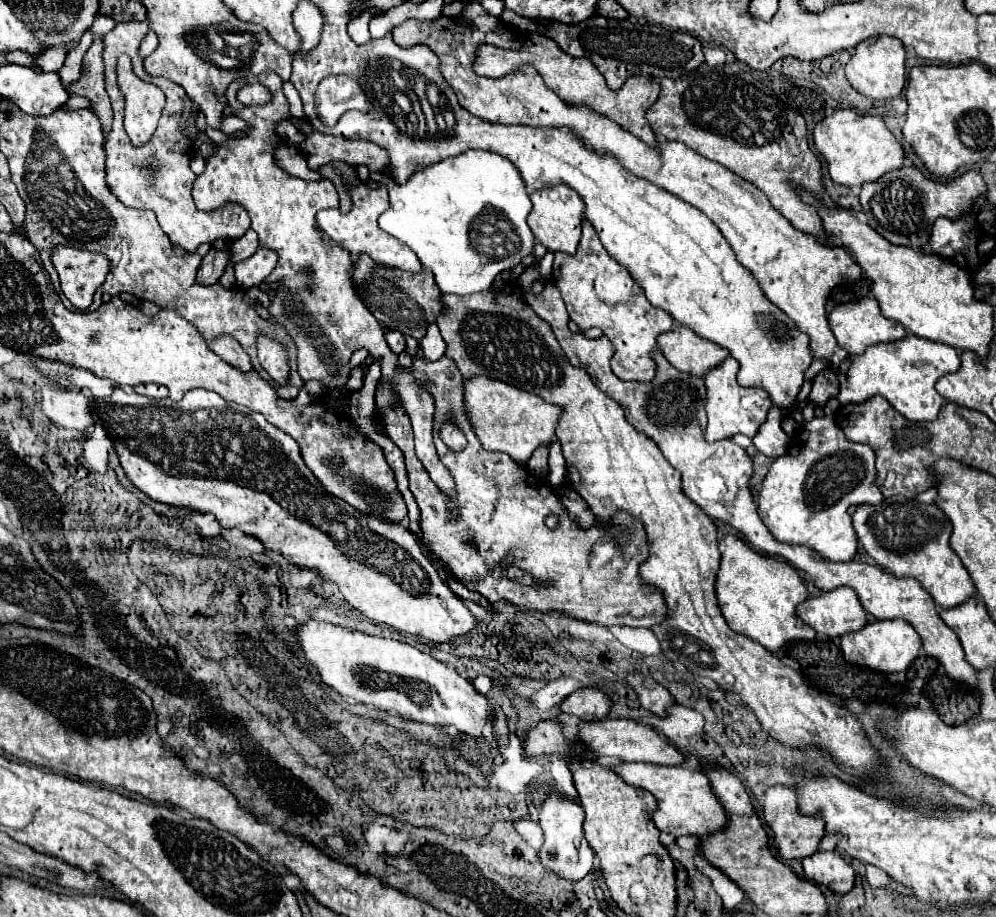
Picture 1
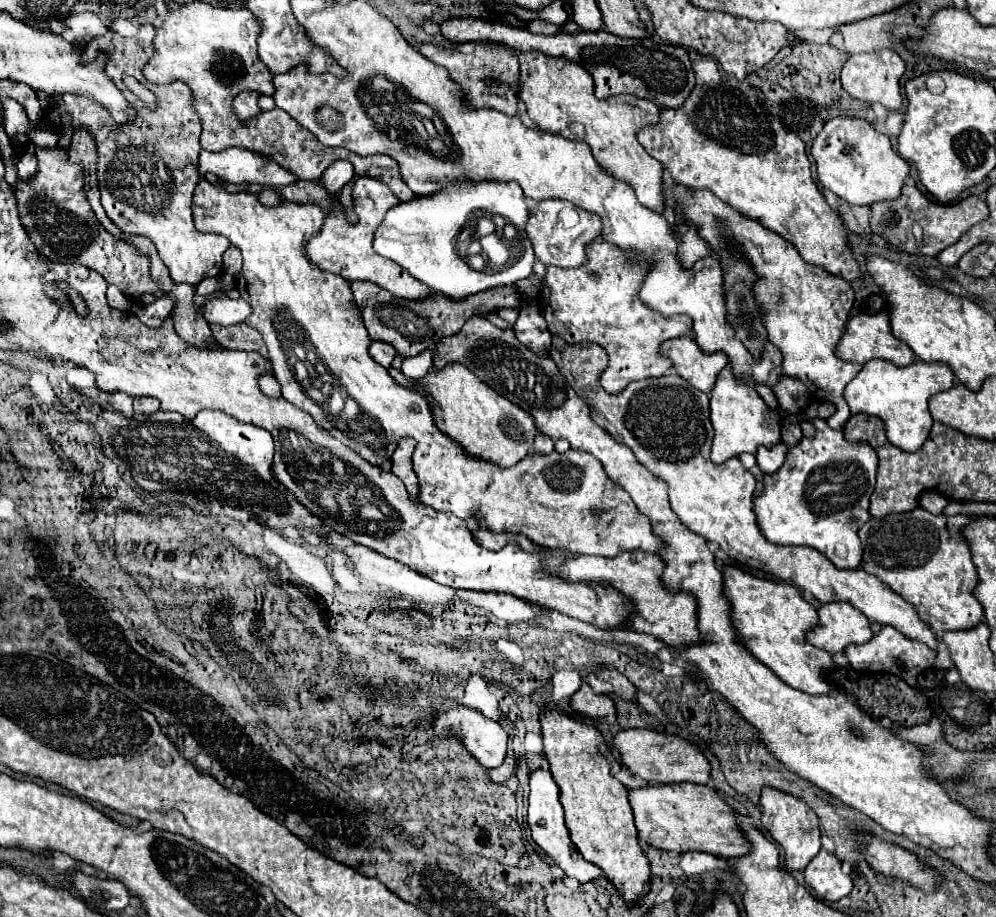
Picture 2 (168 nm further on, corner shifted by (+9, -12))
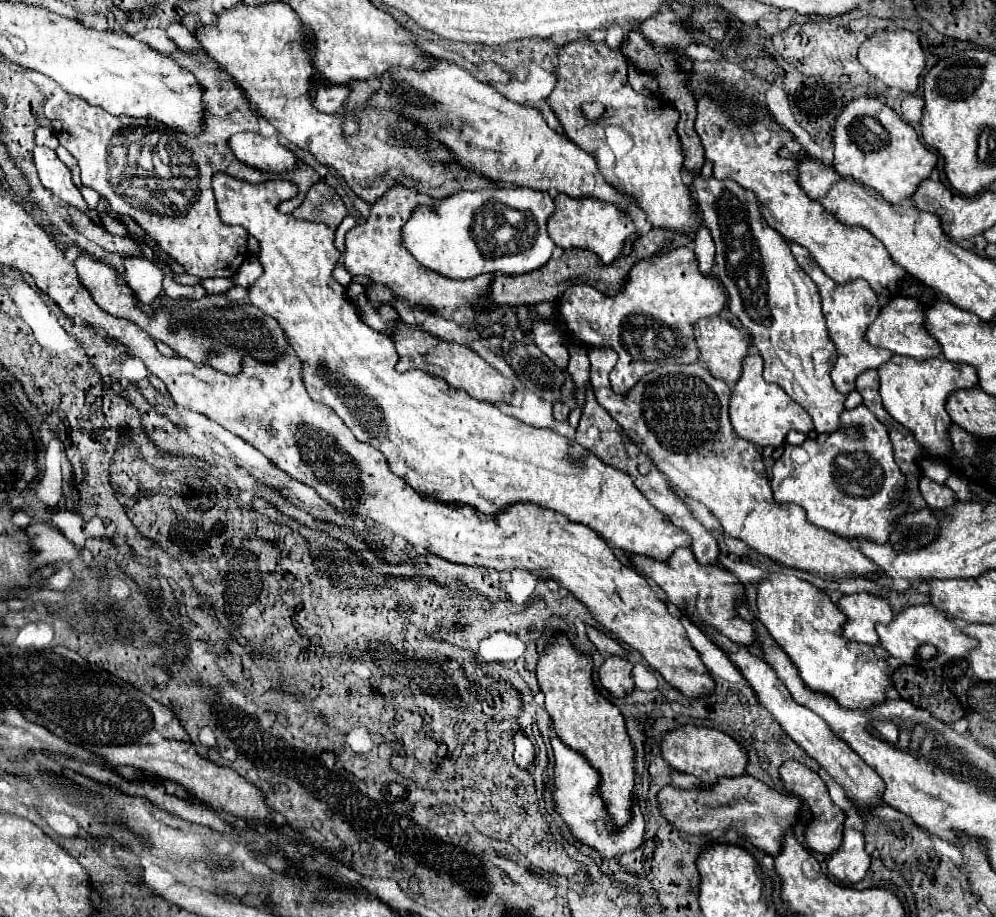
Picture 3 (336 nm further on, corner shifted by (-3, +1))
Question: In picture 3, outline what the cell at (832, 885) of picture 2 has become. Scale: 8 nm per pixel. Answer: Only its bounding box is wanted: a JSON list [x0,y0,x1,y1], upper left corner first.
[827,829,871,885]

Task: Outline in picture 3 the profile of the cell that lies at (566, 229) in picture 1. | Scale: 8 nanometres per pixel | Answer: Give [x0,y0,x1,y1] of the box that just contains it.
[547,193,637,265]

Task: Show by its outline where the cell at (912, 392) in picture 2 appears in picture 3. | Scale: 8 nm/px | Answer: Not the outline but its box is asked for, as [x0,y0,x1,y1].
[879,355,979,461]

